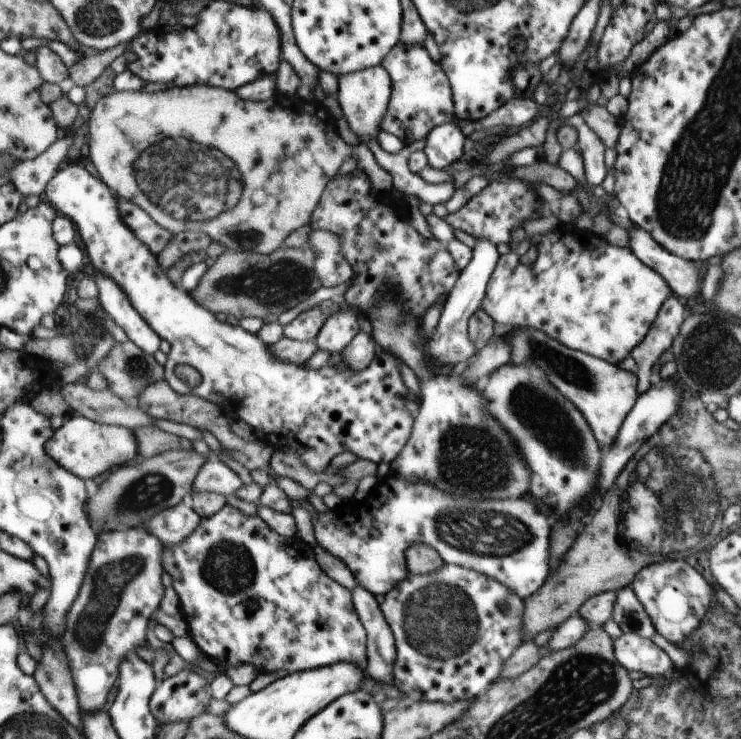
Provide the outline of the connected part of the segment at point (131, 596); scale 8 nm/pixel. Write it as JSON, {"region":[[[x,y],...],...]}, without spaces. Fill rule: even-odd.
{"region":[[[127,530],[127,532],[103,532],[99,536],[99,546],[95,548],[93,560],[91,560],[91,574],[87,574],[87,582],[83,584],[81,596],[77,598],[71,618],[69,618],[69,630],[63,638],[65,650],[71,662],[71,670],[75,674],[75,684],[79,690],[81,707],[85,713],[98,713],[98,710],[109,710],[109,692],[118,684],[119,669],[129,654],[142,651],[142,646],[147,642],[147,627],[154,624],[153,612],[157,612],[163,596],[163,554],[165,544],[151,536],[145,530]]]}

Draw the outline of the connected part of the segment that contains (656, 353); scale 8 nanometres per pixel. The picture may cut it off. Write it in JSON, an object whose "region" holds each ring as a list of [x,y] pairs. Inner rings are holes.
{"region":[[[671,294],[663,301],[662,308],[658,310],[657,319],[650,326],[651,334],[645,334],[643,342],[638,342],[630,350],[630,356],[637,368],[638,394],[645,392],[648,387],[648,376],[651,366],[659,360],[659,356],[669,349],[672,340],[677,336],[679,324],[687,316],[682,306]]]}

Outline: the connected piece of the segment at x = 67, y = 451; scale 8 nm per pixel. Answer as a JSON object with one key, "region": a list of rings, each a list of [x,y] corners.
{"region":[[[74,414],[65,419],[54,435],[46,442],[50,454],[61,466],[81,477],[91,480],[103,472],[123,466],[131,460],[139,460],[138,435],[132,428],[121,425],[106,425]]]}

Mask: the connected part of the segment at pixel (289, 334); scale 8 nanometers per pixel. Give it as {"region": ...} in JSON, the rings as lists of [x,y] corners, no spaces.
{"region":[[[335,299],[324,300],[301,311],[282,326],[282,336],[294,341],[313,341],[325,319],[340,310]]]}

